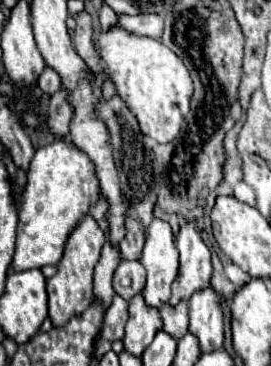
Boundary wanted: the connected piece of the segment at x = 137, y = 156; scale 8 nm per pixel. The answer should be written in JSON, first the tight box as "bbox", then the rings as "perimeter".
{"bbox":[95,94,159,260],"perimeter":[[[115,94],[109,100],[101,100],[95,106],[97,116],[105,122],[111,134],[111,148],[113,148],[113,160],[119,172],[119,184],[121,184],[121,196],[125,202],[125,238],[121,240],[121,256],[125,260],[139,260],[145,244],[145,224],[153,220],[153,208],[157,202],[159,186],[153,180],[153,152],[145,146],[139,122],[135,114],[127,108],[127,104]]]}

